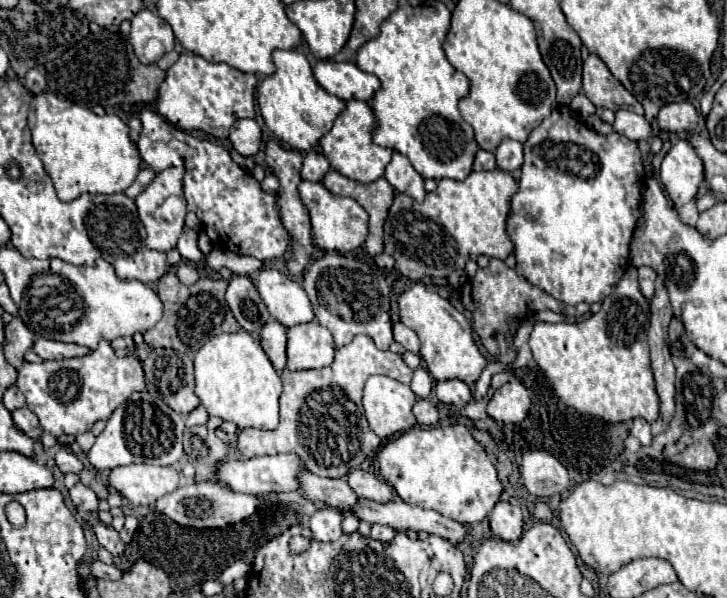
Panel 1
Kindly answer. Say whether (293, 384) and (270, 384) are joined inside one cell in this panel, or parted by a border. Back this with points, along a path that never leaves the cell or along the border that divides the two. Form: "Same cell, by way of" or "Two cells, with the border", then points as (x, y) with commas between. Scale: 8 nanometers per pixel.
Two cells, with the border (239, 431), (242, 431), (246, 428), (257, 428), (260, 430), (272, 431), (278, 427), (279, 399), (281, 393), (283, 392), (281, 375)

